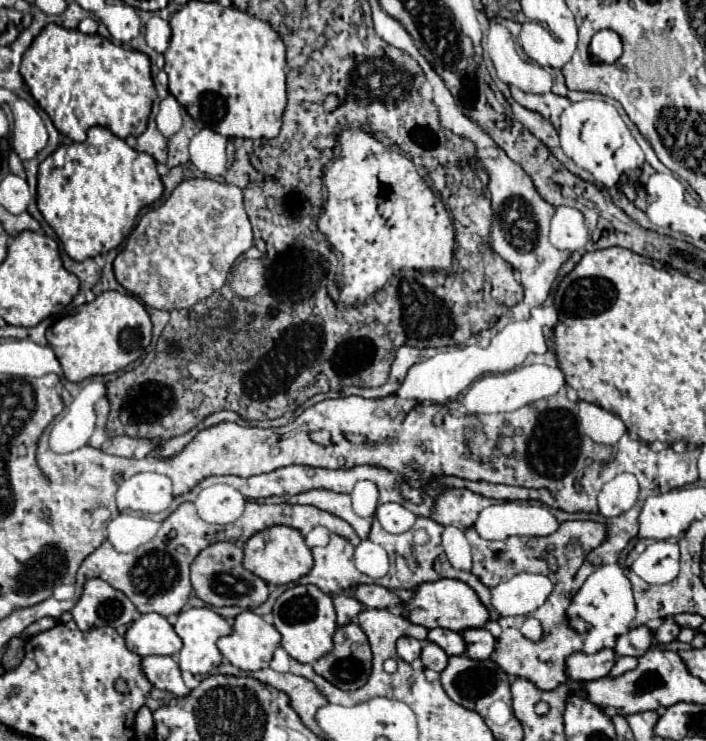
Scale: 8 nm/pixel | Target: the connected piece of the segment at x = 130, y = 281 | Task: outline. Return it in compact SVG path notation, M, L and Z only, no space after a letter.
M209 177L187 179L175 187L171 197L155 209L149 209L129 235L121 253L113 261L115 279L147 307L153 309L185 309L219 291L229 277L229 271L239 255L253 245L253 231L243 209L243 191L229 183L219 183Z

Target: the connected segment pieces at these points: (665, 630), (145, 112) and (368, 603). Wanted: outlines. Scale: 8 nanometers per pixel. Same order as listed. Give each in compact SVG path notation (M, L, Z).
M667 617L663 621L663 625L655 631L655 639L657 639L659 645L665 645L665 643L675 641L677 635L679 635L679 631L681 631L681 627L675 623L675 617Z
M55 23L45 25L31 43L31 47L25 51L21 61L21 75L29 85L33 99L51 117L53 125L73 141L83 141L87 129L93 125L107 127L121 139L125 139L127 135L139 137L147 129L151 105L157 97L151 79L151 63L145 53L135 49L123 49L121 45L115 45L97 33L85 35L77 29L65 29Z
M357 585L357 587L353 587L353 591L365 607L395 609L395 607L401 607L401 603L403 603L397 595L389 593L389 589L385 589L381 585Z

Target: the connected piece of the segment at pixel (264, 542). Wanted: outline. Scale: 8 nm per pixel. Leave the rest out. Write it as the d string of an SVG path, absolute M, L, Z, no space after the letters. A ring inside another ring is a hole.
M275 525L275 527L269 527L265 531L255 533L245 543L243 565L245 565L245 569L259 575L269 585L287 585L287 583L301 579L303 575L307 575L311 571L313 557L311 557L311 549L307 547L303 535L297 529L285 527L285 525Z

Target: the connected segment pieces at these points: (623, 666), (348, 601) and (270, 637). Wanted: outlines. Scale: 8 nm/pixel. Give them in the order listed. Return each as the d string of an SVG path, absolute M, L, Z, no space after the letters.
M619 657L617 663L615 663L615 667L613 667L613 671L611 671L611 675L617 677L617 675L621 675L625 671L635 669L635 667L637 667L637 657Z
M339 593L339 595L333 599L333 603L335 603L337 625L339 625L339 627L355 621L355 617L357 617L357 615L361 613L361 609L363 609L363 605L361 605L357 599L353 599L353 597L345 595L345 593Z
M243 611L235 617L233 633L217 641L219 651L235 667L243 671L259 671L269 667L275 649L281 643L281 633L253 611Z

